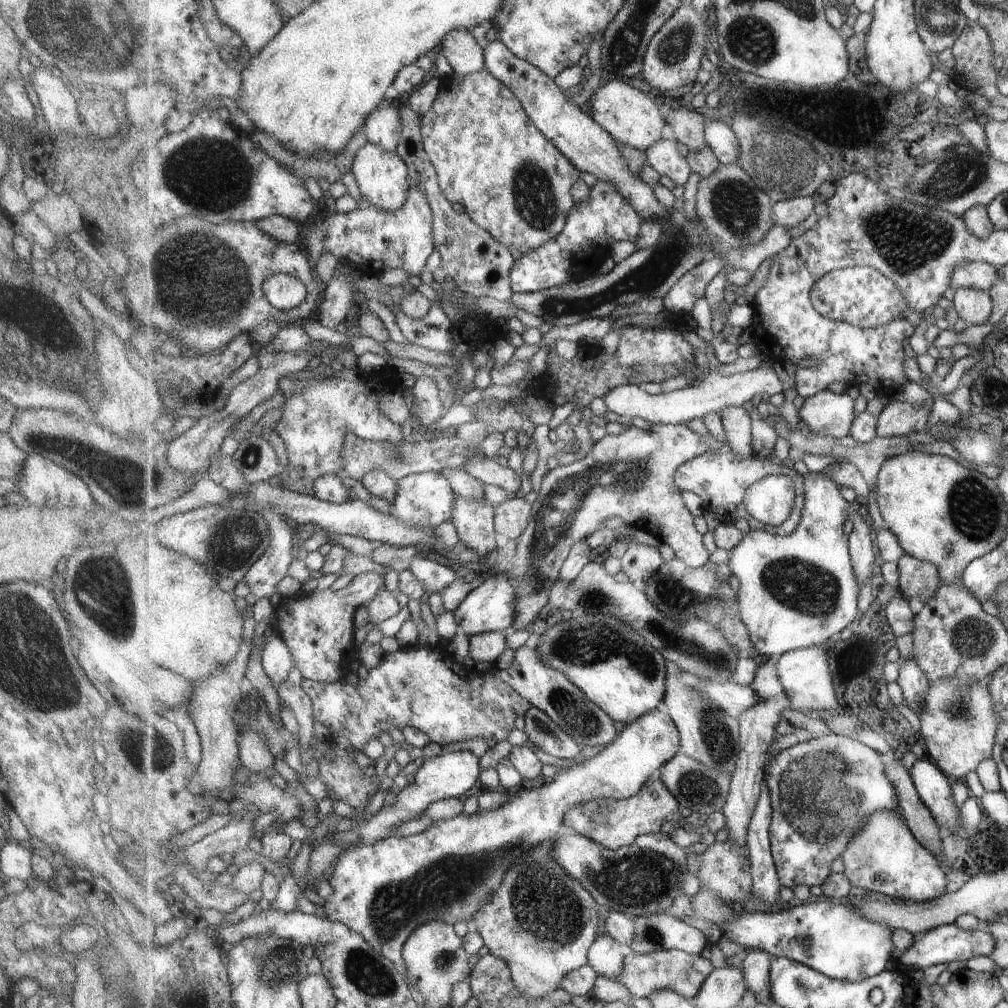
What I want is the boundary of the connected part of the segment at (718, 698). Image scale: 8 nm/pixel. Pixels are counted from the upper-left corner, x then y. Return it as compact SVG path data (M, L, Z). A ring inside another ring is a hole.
M707 679L702 684L707 699L713 698L723 713L731 718L739 718L744 715L745 711L754 707L758 703L758 694L747 686L737 684L713 681Z

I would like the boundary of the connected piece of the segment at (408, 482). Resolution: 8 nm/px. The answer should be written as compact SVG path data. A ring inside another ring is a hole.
M427 471L409 475L396 482L396 494L393 500L375 496L361 480L345 477L344 483L348 488L351 501L363 501L367 506L376 508L383 514L398 517L410 527L438 527L452 518L454 504L458 495L451 486L445 471Z

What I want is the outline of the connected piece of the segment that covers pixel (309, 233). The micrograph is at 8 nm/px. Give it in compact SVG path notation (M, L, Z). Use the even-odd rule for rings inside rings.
M414 187L408 194L408 202L400 211L390 213L367 205L350 213L335 212L330 218L323 213L318 220L303 226L303 247L309 257L316 262L323 250L329 250L350 267L365 274L378 274L392 268L419 276L429 256L435 252L433 242L433 218L435 218L428 196Z

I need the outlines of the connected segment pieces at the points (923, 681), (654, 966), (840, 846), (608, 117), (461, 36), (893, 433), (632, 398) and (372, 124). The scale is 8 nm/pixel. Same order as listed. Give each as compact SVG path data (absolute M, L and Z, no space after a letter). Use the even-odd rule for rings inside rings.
M914 659L900 661L900 674L897 682L904 690L905 706L911 709L917 716L917 710L926 701L930 680L927 678L919 663Z
M679 949L658 950L646 955L628 952L623 974L618 978L618 981L623 983L636 997L648 998L656 990L673 989L694 1000L703 983L715 969L715 966L700 954L694 955Z
M831 733L819 738L799 743L781 751L766 766L764 784L772 798L772 822L770 839L772 855L778 870L782 886L793 890L796 886L822 886L832 873L833 862L840 858L850 840L866 825L866 818L872 812L887 809L901 813L895 787L886 773L889 757L877 750L867 750L861 742Z
M613 79L594 92L589 100L590 115L607 129L621 145L627 145L641 152L647 152L663 136L663 128L668 124L661 106L651 94L633 88L622 79Z
M470 29L451 31L441 44L441 54L454 74L468 75L486 68L485 43L479 42Z
M893 401L879 415L877 434L883 438L913 437L928 428L932 404L919 407L904 401Z
M763 356L761 364L752 371L735 373L722 376L719 373L708 372L704 381L693 386L677 389L670 393L649 395L639 385L621 385L610 391L605 396L605 404L610 414L618 414L629 418L643 418L651 423L669 423L672 425L684 425L693 418L703 418L707 412L721 413L726 406L743 406L747 400L751 400L757 394L766 398L783 392L783 383L774 369L774 361Z
M398 103L381 106L379 110L372 112L362 130L367 142L376 144L386 151L396 152L403 132Z

